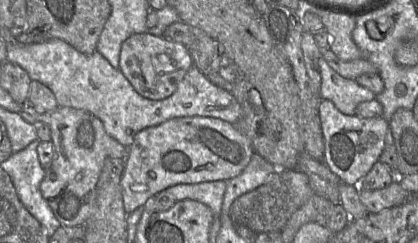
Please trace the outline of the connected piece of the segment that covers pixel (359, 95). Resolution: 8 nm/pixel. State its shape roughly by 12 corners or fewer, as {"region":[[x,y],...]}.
{"region":[[323,59],[320,97],[345,115],[372,101],[371,90],[340,76]]}

